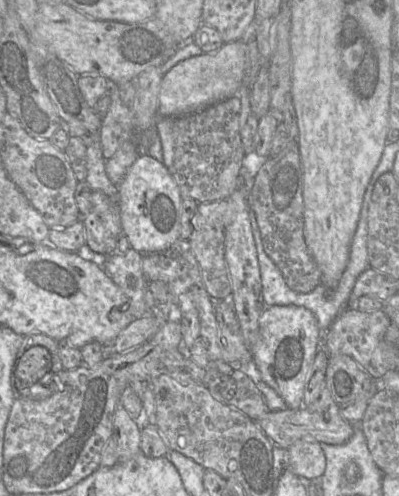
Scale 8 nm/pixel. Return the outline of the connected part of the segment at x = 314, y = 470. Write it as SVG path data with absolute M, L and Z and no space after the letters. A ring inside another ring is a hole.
M296 440L286 449L286 462L294 475L308 479L322 477L326 468L326 457L317 441Z

